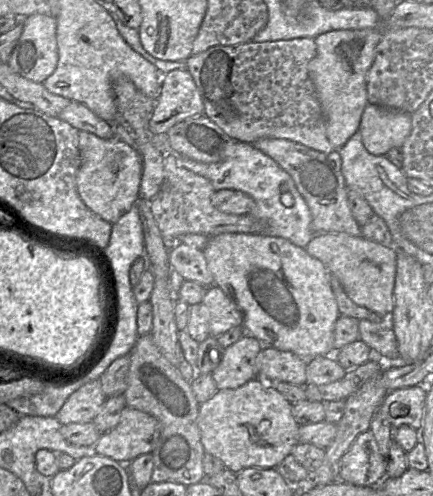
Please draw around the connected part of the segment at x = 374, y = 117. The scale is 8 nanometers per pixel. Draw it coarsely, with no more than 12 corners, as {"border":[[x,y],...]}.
{"border":[[368,103],[358,129],[365,148],[401,148],[411,114]]}

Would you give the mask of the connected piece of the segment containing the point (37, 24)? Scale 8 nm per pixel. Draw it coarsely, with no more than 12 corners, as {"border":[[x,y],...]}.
{"border":[[33,14],[7,63],[43,83],[58,63],[56,18]]}

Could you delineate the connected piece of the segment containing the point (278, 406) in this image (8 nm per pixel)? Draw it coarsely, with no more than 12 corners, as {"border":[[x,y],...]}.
{"border":[[257,377],[199,405],[206,453],[238,473],[299,442],[289,402]]}

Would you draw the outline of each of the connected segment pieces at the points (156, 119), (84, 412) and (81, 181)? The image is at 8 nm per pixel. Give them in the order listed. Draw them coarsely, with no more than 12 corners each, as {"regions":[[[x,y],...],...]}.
{"regions":[[[186,68],[162,74],[148,122],[153,135],[202,115],[203,101]],[[100,379],[74,391],[55,417],[91,422],[106,398]],[[79,131],[83,203],[114,224],[138,202],[142,158]]]}

